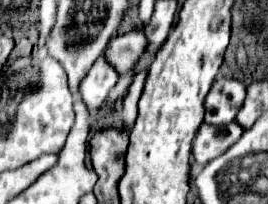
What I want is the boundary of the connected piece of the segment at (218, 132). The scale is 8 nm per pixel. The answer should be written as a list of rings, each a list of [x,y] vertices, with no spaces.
[[[231,122],[227,126],[213,126],[213,124],[201,124],[195,140],[193,140],[193,156],[203,166],[209,160],[221,156],[237,138],[243,134],[243,128],[237,122]]]

